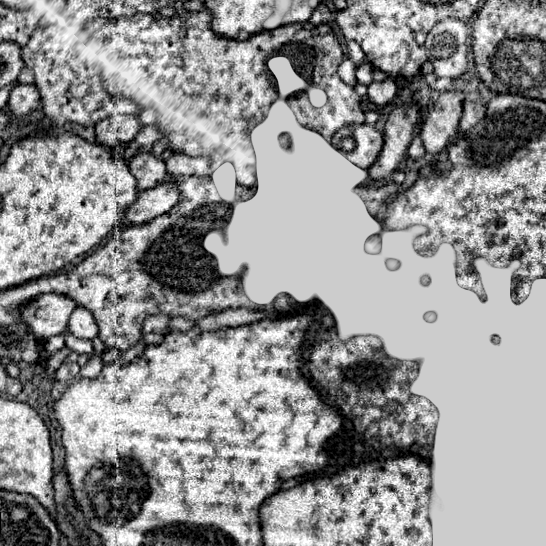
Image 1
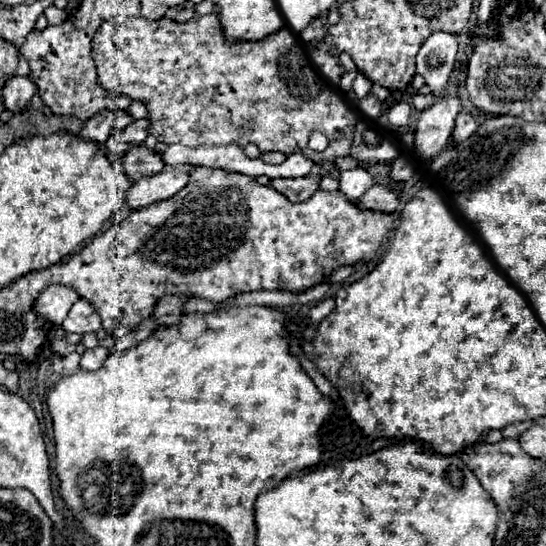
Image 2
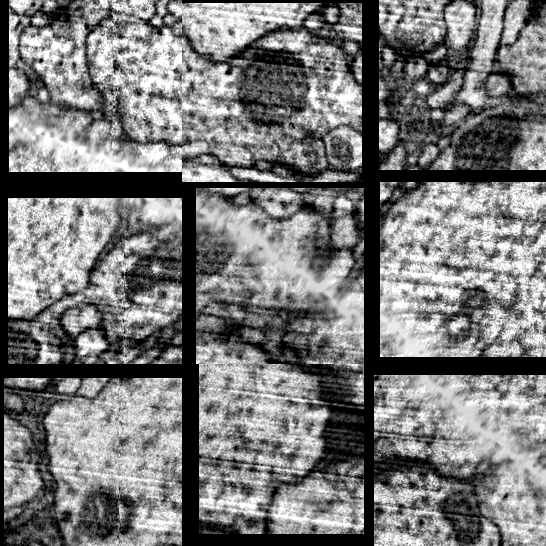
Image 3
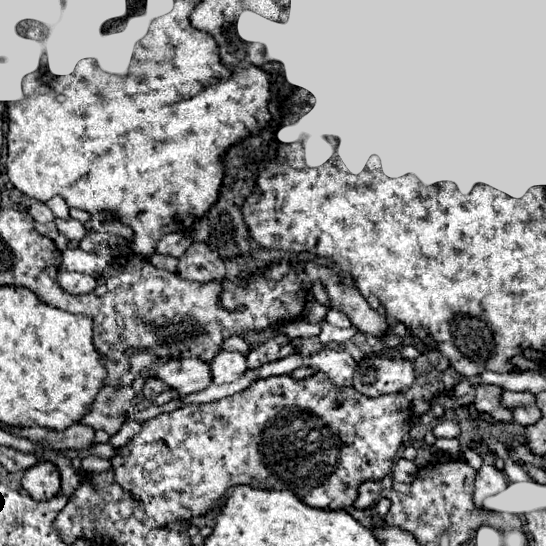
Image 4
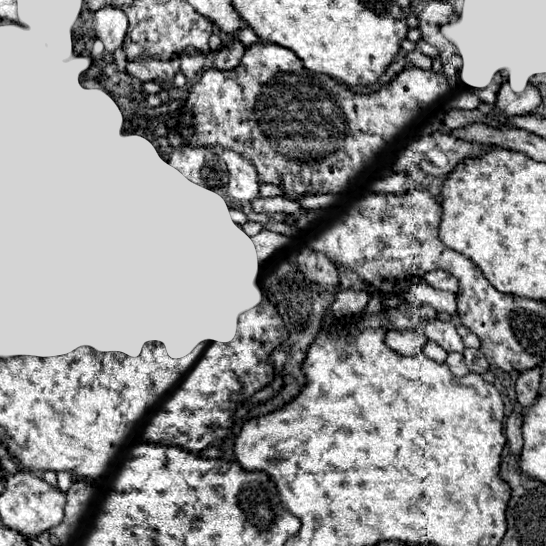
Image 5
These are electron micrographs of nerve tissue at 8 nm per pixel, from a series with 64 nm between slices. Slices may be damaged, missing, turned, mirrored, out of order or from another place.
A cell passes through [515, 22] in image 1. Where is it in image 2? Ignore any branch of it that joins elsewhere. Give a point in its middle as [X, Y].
[520, 72]

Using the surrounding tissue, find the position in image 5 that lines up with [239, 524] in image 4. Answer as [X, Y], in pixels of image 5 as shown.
[366, 46]

